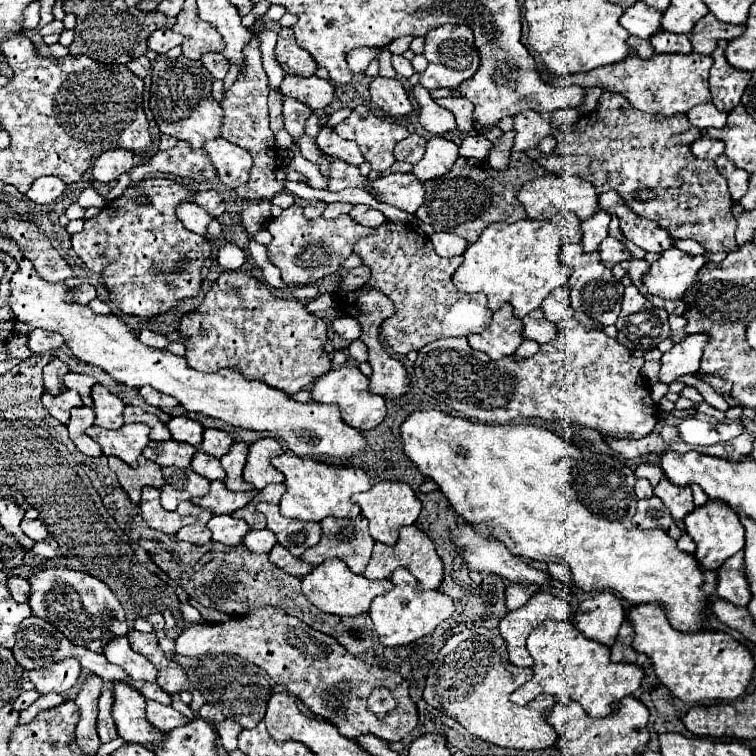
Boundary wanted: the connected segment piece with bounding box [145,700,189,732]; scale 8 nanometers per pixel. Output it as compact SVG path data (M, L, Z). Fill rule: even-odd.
M147 700L147 708L145 710L147 710L147 720L153 726L157 726L159 730L163 730L163 732L169 732L173 728L179 728L179 726L189 724L189 718L187 716L183 716L177 710L173 710L171 706L163 706L159 702Z

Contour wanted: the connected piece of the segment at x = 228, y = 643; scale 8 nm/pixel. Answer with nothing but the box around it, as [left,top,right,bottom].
[175,606,417,742]

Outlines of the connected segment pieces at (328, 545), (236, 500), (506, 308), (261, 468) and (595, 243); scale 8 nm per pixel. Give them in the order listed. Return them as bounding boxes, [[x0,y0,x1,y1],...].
[[301,518,375,574],[191,480,257,514],[467,304,523,360],[243,438,283,490],[581,210,611,252]]

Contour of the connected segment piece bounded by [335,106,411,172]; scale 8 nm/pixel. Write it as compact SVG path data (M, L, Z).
M357 106L349 118L337 124L335 132L345 140L353 140L369 166L377 172L387 170L395 162L395 144L411 134L405 126L397 122L387 122L385 118L375 116L365 106Z

